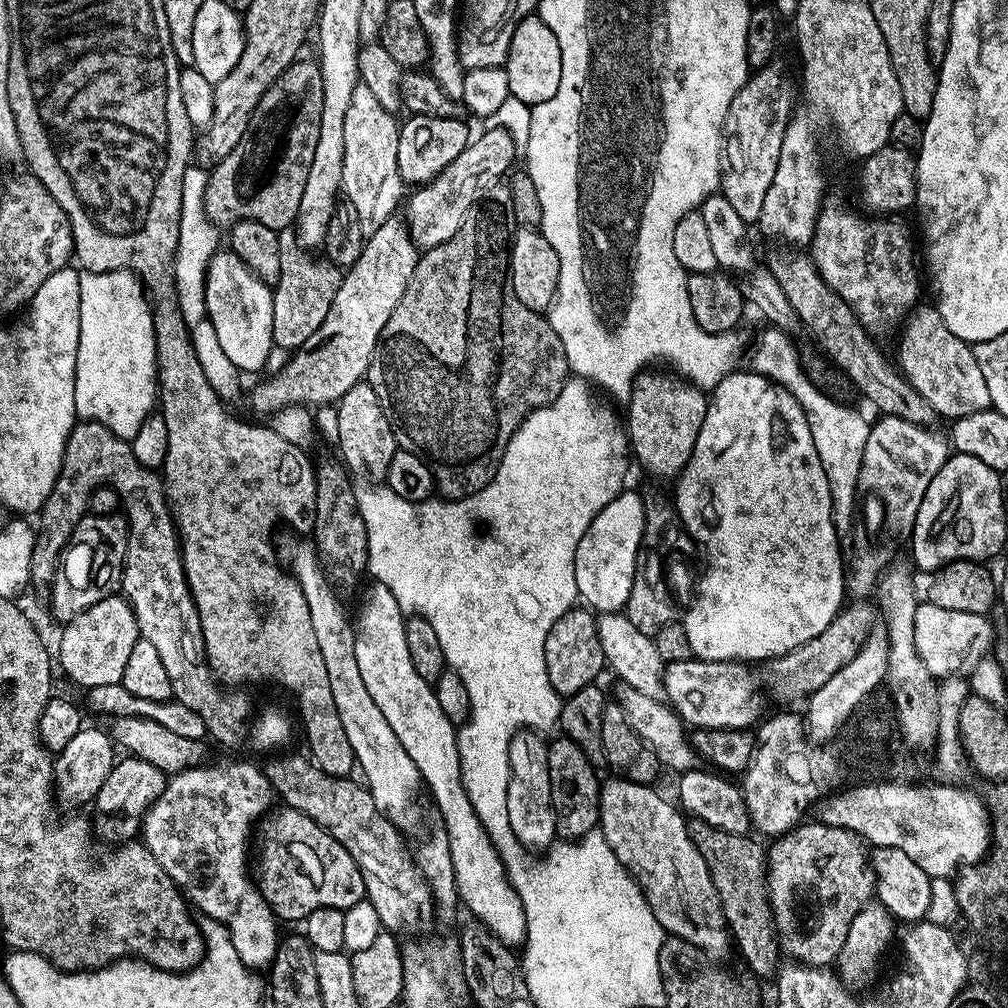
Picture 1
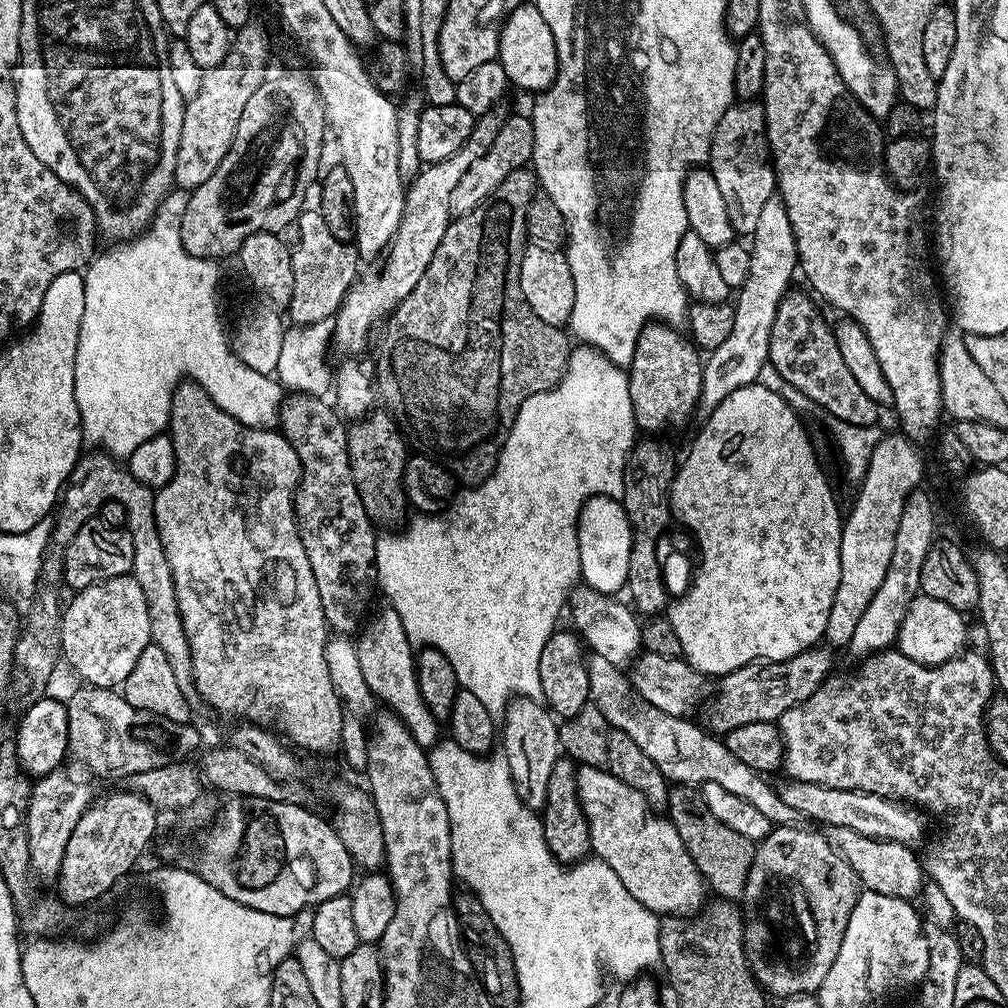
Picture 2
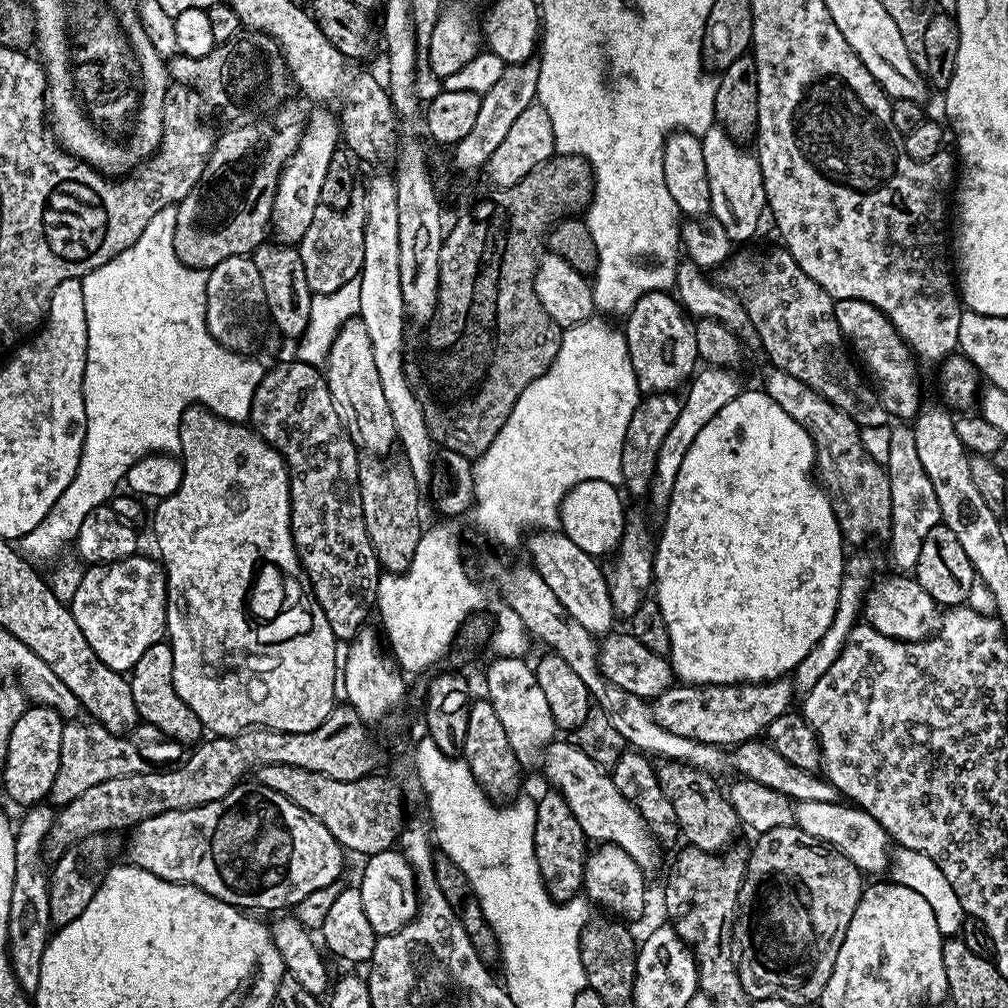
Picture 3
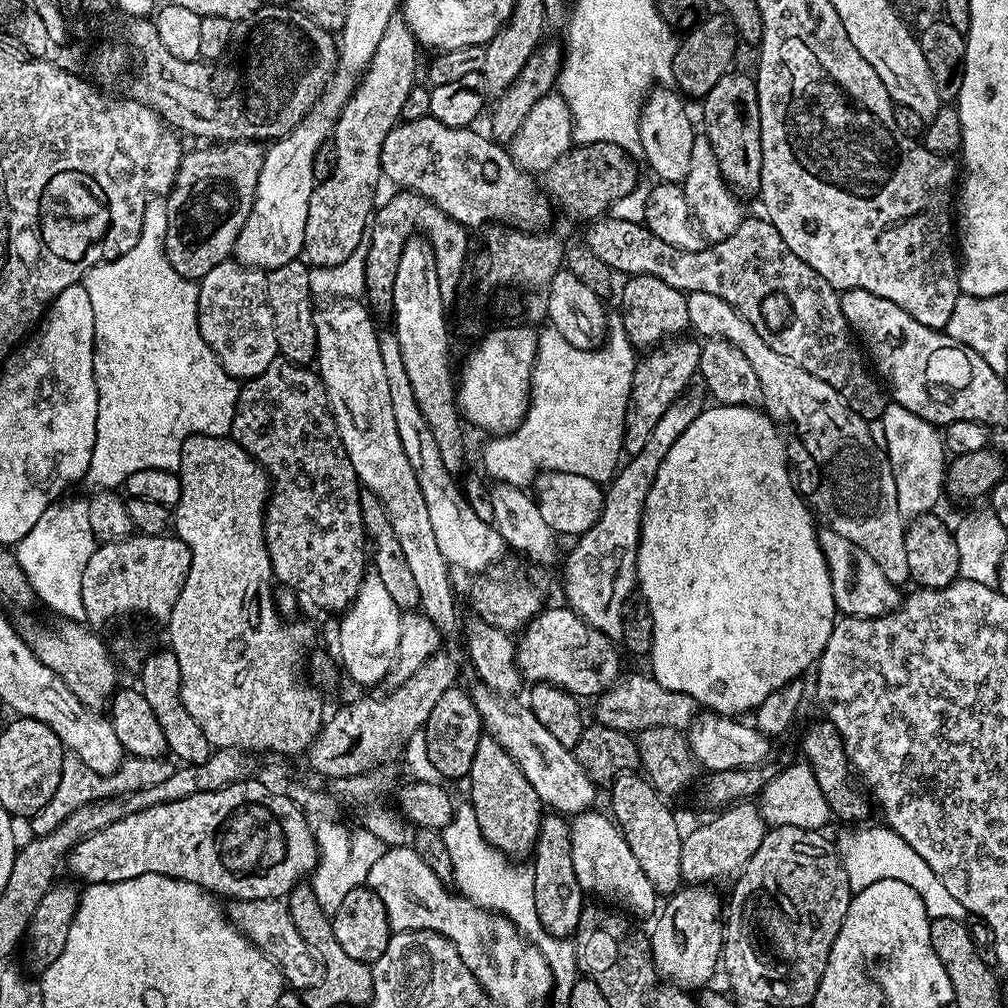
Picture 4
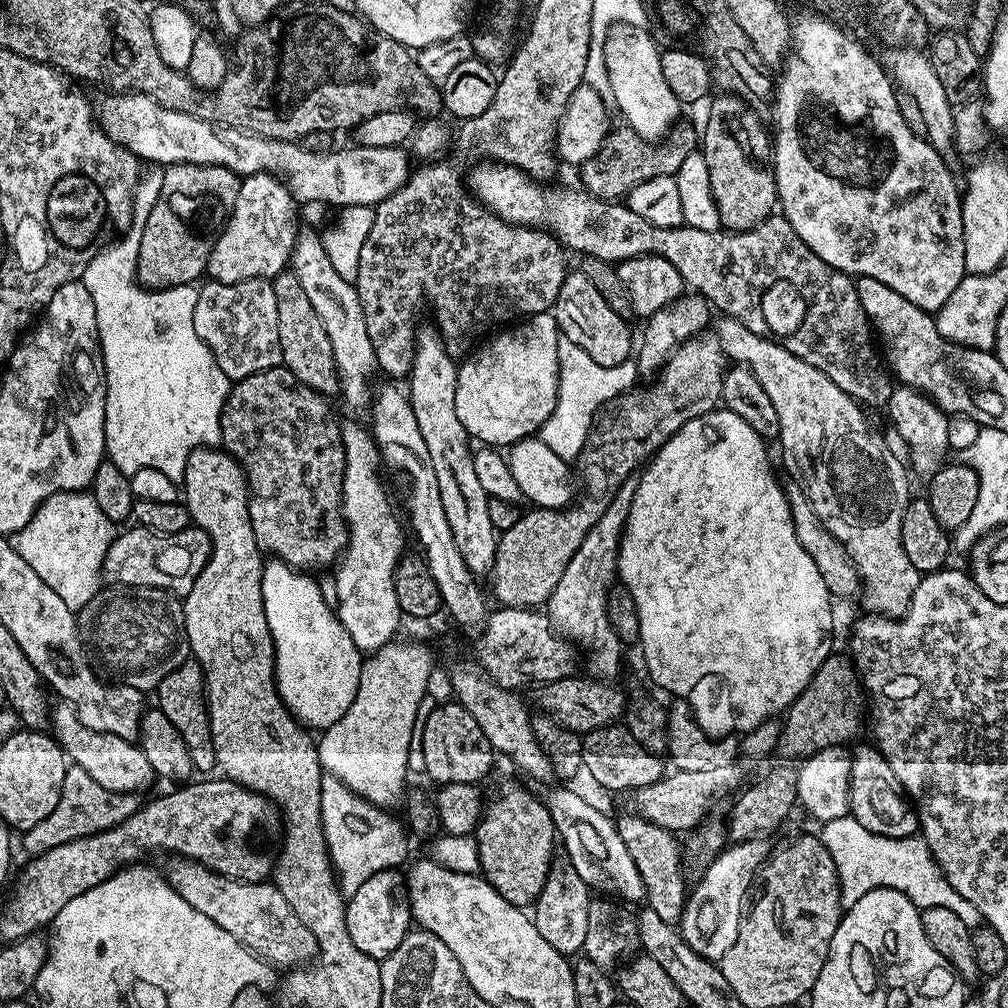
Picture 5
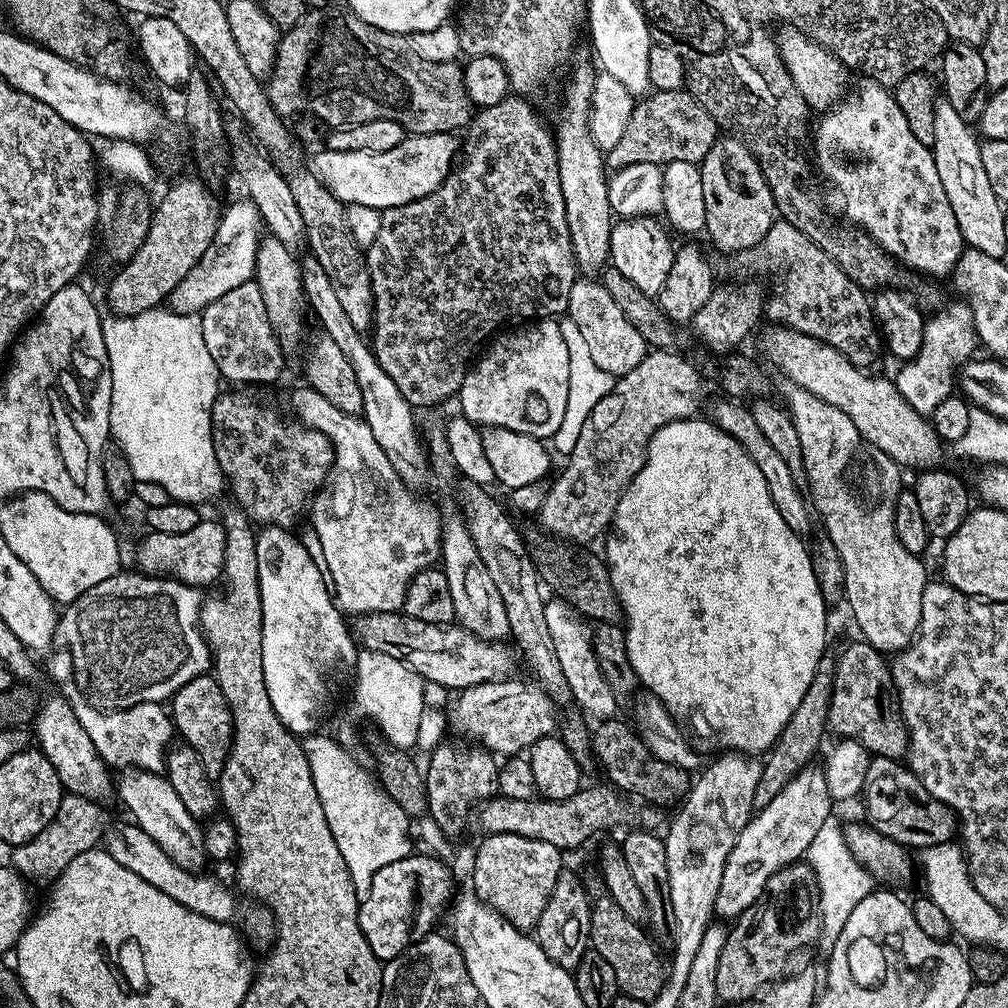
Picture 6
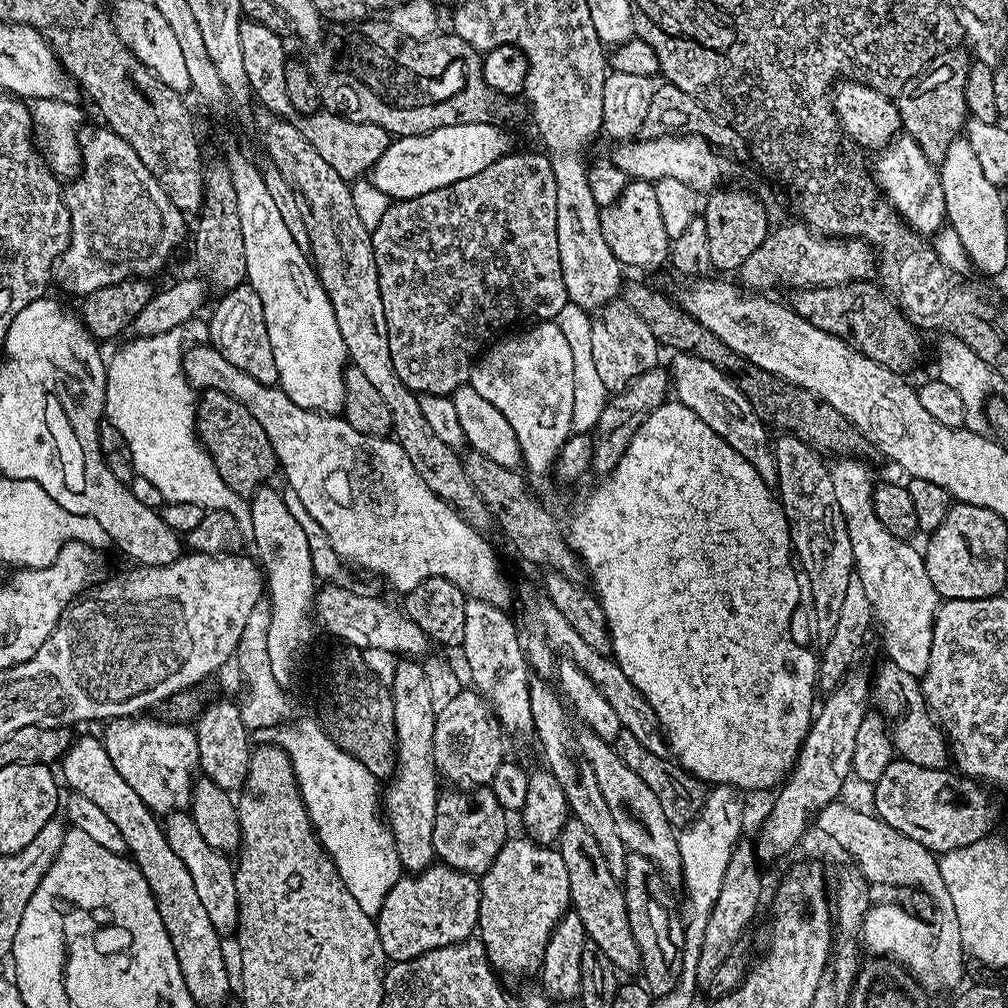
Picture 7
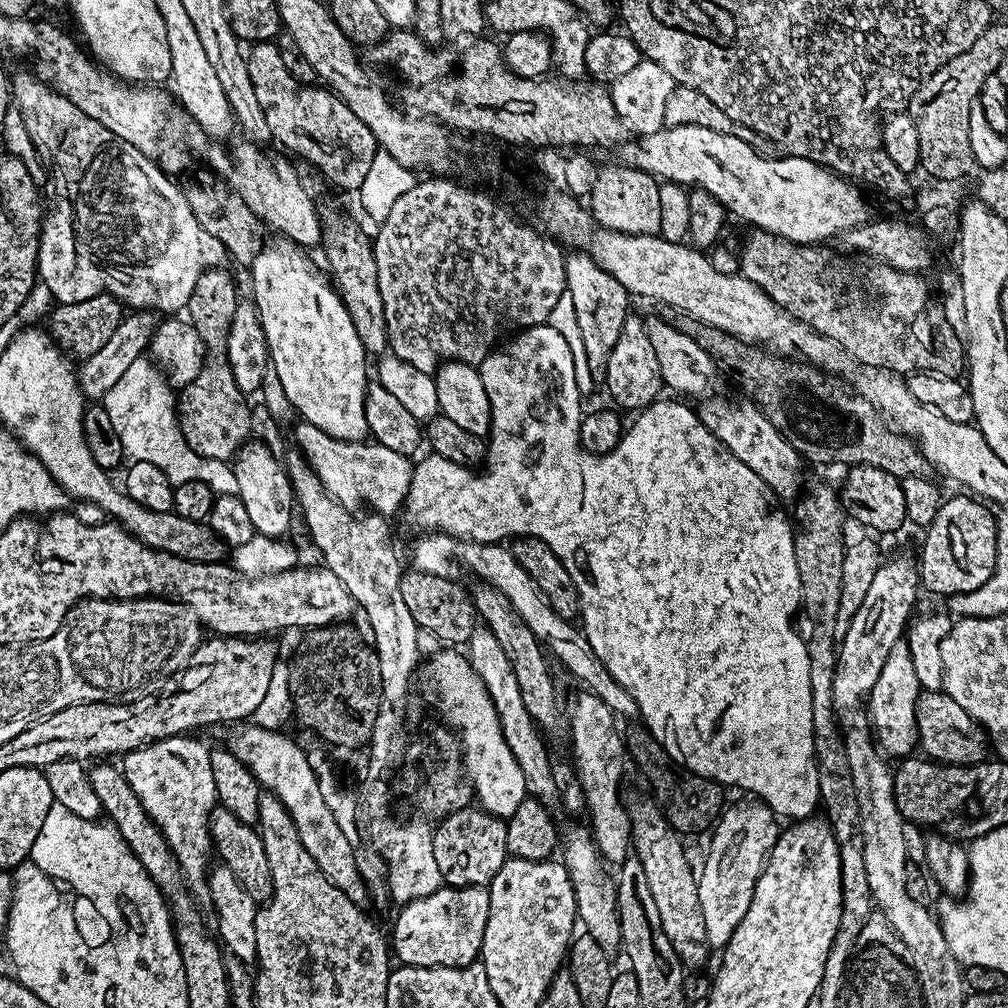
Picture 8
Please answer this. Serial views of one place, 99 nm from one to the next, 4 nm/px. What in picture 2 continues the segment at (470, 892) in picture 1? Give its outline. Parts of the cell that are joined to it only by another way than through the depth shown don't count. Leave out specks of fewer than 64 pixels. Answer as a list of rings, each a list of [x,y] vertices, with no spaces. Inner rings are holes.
[[[384,606],[384,609],[374,616],[363,625],[358,636],[356,653],[362,666],[362,678],[368,680],[368,690],[373,697],[379,703],[381,700],[384,703],[381,705],[385,709],[395,712],[400,717],[400,721],[410,730],[414,742],[418,742],[425,750],[431,749],[434,742],[441,739],[441,725],[436,723],[436,715],[427,711],[426,702],[418,692],[416,662],[410,652],[408,656],[410,645],[406,630],[400,627],[402,618],[398,618],[398,614],[391,606]]]

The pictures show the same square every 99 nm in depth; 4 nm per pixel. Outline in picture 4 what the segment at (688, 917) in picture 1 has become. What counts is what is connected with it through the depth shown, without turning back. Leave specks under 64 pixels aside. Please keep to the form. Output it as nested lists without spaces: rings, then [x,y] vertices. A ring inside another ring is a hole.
[[[476,686],[471,689],[472,700],[476,704],[476,709],[480,715],[480,722],[487,735],[492,736],[518,762],[518,770],[526,774],[526,782],[534,786],[534,794],[538,794],[541,805],[548,804],[553,813],[575,814],[577,812],[587,812],[593,807],[596,800],[598,786],[582,770],[573,749],[562,746],[538,718],[534,718],[532,709],[527,706],[515,708],[512,704],[507,704],[505,697],[501,693],[494,692],[490,688]]]

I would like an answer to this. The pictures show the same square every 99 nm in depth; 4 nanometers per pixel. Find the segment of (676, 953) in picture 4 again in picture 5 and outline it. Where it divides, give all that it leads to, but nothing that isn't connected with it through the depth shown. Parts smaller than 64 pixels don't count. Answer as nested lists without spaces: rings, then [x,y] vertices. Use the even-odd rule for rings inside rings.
[[[763,839],[732,842],[709,859],[712,861],[697,882],[696,889],[689,894],[688,901],[684,904],[684,913],[680,916],[680,924],[678,923],[680,935],[698,955],[720,962],[723,961],[726,950],[730,950],[730,946],[738,942],[742,905],[749,899],[754,881],[770,855],[770,848],[764,844],[767,843]]]

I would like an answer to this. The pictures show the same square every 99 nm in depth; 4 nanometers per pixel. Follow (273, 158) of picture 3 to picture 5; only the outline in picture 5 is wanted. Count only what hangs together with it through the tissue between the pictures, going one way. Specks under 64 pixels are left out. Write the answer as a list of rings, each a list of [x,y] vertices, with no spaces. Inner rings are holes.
[[[169,164],[164,168],[162,190],[158,194],[158,202],[154,202],[154,206],[146,218],[146,226],[142,230],[142,242],[138,246],[136,279],[145,288],[159,290],[161,288],[177,288],[183,284],[195,285],[196,279],[207,273],[214,242],[218,242],[220,232],[224,229],[224,223],[228,221],[234,210],[240,181],[241,177],[237,176],[235,172],[220,166]]]

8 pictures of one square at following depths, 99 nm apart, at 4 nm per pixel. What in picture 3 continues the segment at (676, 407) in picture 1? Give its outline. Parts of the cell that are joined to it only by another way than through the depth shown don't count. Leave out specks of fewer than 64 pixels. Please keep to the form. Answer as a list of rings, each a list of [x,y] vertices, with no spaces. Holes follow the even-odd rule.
[[[667,291],[646,294],[634,302],[625,320],[628,321],[622,324],[622,331],[630,354],[630,366],[634,366],[641,393],[676,392],[683,389],[697,371],[700,355],[696,325],[681,308],[675,295]]]

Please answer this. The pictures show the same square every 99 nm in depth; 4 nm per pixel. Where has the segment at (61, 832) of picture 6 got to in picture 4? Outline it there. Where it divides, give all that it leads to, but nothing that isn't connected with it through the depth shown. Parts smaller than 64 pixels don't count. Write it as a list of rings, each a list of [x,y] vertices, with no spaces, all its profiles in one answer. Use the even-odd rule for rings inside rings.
[[[69,752],[65,753],[62,758],[62,778],[58,782],[58,790],[54,794],[54,798],[50,798],[50,802],[46,802],[46,806],[42,806],[38,815],[31,817],[31,835],[45,836],[50,834],[50,830],[58,830],[58,826],[62,826],[62,822],[66,822],[66,818],[70,818],[70,814],[74,814],[74,810],[78,810],[87,804],[102,799],[119,798],[134,793],[138,789],[146,789],[166,782],[167,778],[176,772],[177,767],[177,763],[168,758],[127,757],[116,772],[104,776],[98,774],[97,771],[90,770],[90,766],[86,766],[76,755]]]

